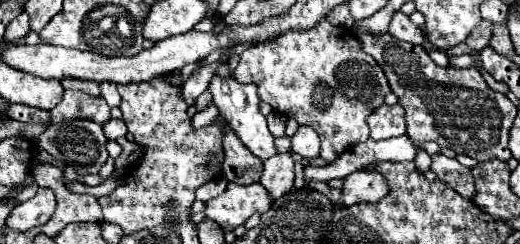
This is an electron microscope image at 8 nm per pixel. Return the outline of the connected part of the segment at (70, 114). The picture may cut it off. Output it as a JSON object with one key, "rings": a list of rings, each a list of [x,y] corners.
{"rings":[[[64,91],[64,99],[50,111],[52,123],[62,123],[70,119],[90,119],[104,125],[110,119],[110,107],[102,97],[92,97],[84,91]]]}

